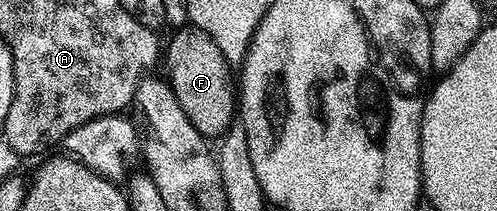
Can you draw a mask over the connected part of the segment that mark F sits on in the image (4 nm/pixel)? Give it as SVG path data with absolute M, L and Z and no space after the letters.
M181 26L174 32L177 33L169 40L167 83L175 98L179 98L179 106L183 106L191 126L201 136L220 138L235 120L235 76L229 73L231 65L223 58L219 46L215 46L211 34L192 26Z

